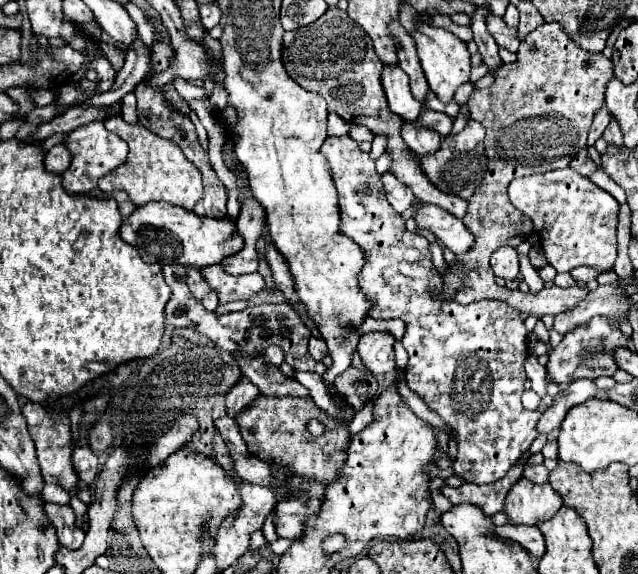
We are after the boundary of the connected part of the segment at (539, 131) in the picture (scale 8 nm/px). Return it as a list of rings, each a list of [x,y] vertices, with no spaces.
[[[543,23],[525,37],[525,43],[517,51],[517,61],[503,65],[495,73],[495,83],[491,87],[473,91],[467,101],[469,117],[483,123],[487,129],[487,173],[481,187],[471,195],[463,217],[465,227],[475,235],[475,245],[471,251],[457,257],[457,263],[443,275],[447,299],[455,297],[463,305],[481,299],[497,299],[527,315],[545,317],[565,313],[587,297],[589,289],[581,287],[551,287],[541,289],[539,293],[521,293],[499,287],[489,257],[503,245],[517,247],[527,241],[533,231],[529,217],[511,205],[507,185],[515,177],[545,173],[569,165],[573,155],[585,147],[593,113],[605,105],[605,85],[611,77],[611,59],[603,53],[589,53],[587,49],[573,45],[573,39],[565,33],[563,25]]]

